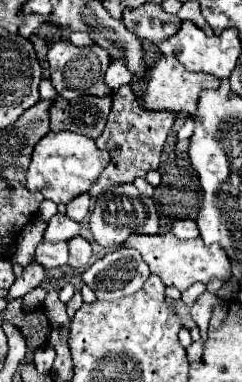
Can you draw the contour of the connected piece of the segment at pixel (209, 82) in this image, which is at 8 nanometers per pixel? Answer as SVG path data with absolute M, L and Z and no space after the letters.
M161 56L155 62L155 66L149 70L149 76L145 80L143 106L147 110L173 110L173 112L195 114L195 104L199 100L199 90L205 90L205 88L215 90L215 86L219 86L217 78L211 78L209 74L203 74L203 72L187 72L185 66L177 58Z

